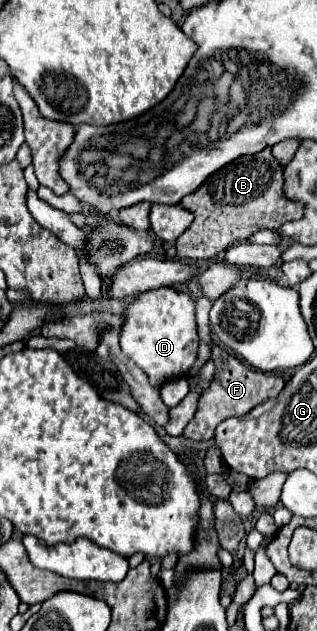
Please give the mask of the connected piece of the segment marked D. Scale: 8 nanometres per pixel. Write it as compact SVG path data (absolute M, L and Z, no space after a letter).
M159 287L139 293L133 303L123 311L125 323L119 329L119 347L149 377L153 387L167 381L181 379L197 361L199 335L195 321L195 301L189 293L175 291L173 287Z

